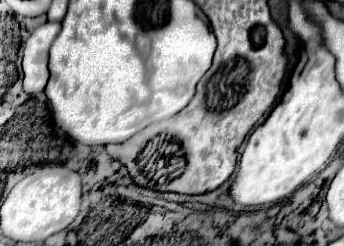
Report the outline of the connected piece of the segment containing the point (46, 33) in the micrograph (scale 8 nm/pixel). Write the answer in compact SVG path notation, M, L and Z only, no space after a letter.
M43 23L35 31L37 35L31 33L31 37L23 45L23 59L21 59L21 69L23 69L23 89L29 95L41 93L47 85L49 71L47 71L47 57L49 57L49 47L53 39L57 37L61 29L61 23Z

